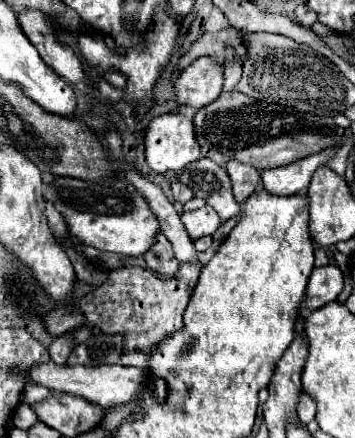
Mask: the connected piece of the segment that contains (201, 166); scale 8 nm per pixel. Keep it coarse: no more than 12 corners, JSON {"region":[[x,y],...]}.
{"region":[[207,157],[179,173],[221,221],[241,213],[231,179]]}

